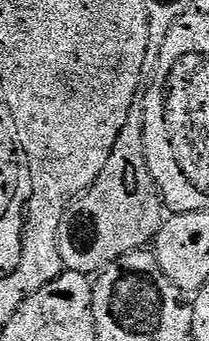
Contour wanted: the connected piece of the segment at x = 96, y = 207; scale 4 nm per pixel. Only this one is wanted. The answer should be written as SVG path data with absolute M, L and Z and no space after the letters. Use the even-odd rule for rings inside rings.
M127 159L120 160L114 167L103 169L94 185L74 202L81 213L97 215L99 237L97 237L95 251L91 253L73 253L67 251L67 243L59 243L64 270L88 275L98 274L121 255L131 253L134 249L142 249L148 243L154 242L155 236L159 234L157 219L165 219L165 207L157 207L159 197L153 197L151 189L141 191L139 187L127 187L123 183L125 169L127 169ZM147 199L149 203L143 203Z

